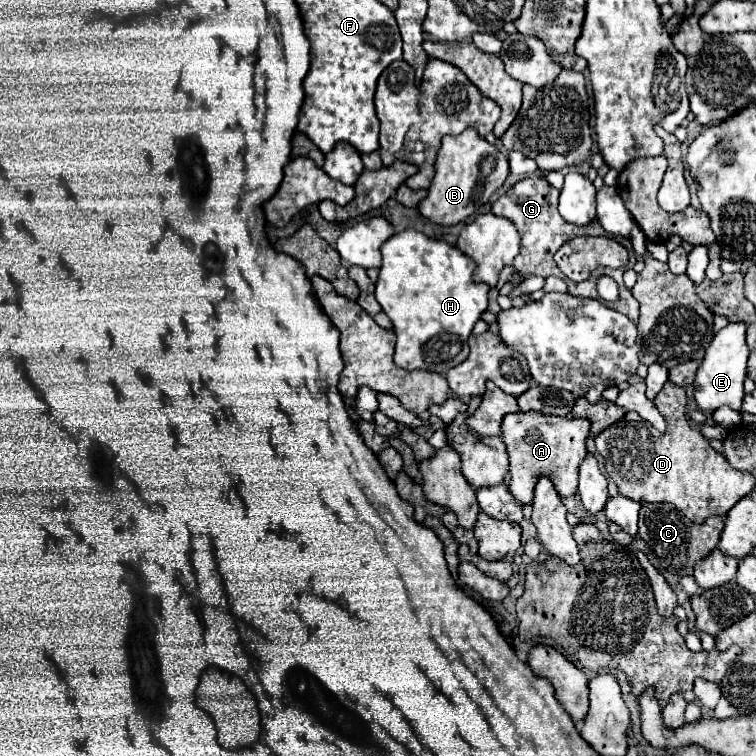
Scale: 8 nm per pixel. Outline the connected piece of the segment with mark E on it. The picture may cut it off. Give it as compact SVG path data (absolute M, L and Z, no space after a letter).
M729 323L723 327L719 333L715 333L711 345L705 351L705 359L699 365L697 377L695 377L695 403L703 413L713 413L715 409L727 405L735 411L741 409L741 399L743 399L743 381L747 377L747 359L749 359L749 349L745 343L745 325L739 323Z

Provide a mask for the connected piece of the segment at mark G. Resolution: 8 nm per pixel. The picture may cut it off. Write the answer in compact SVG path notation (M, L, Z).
M533 175L533 177L527 177L523 181L517 181L507 193L503 193L495 203L493 203L493 213L495 215L501 215L501 217L507 217L515 223L519 235L521 235L521 251L519 255L515 257L513 261L513 267L515 267L515 273L519 275L519 279L525 279L527 275L541 275L541 277L549 277L549 275L555 275L555 277L561 277L567 281L569 285L569 293L571 295L579 295L579 297L589 297L589 299L601 299L599 293L597 293L597 281L595 279L589 279L585 283L573 283L569 281L561 271L559 267L555 265L553 261L553 255L557 253L557 249L573 239L573 237L579 237L579 235L605 235L605 237L613 237L609 235L607 231L603 231L603 227L599 225L599 221L591 221L587 225L575 225L575 223L569 223L565 221L559 211L557 211L557 197L559 197L559 191L555 187L551 187L543 175Z

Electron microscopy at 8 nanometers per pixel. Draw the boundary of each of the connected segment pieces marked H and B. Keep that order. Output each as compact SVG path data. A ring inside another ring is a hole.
M405 229L401 233L395 233L381 245L383 253L383 265L375 283L375 297L381 305L381 309L387 313L387 317L393 323L393 331L397 335L397 347L395 347L395 363L403 369L423 369L423 371L435 371L445 373L469 355L467 339L473 331L473 325L481 319L481 313L487 309L487 283L475 283L473 273L477 269L477 263L473 263L471 257L463 255L457 247L449 245L441 239L431 239L415 229Z
M465 129L459 135L445 135L435 159L435 177L427 197L419 203L419 211L431 223L455 225L483 207L493 191L505 183L507 175L507 157L495 145L489 145L483 137L479 137L475 129Z

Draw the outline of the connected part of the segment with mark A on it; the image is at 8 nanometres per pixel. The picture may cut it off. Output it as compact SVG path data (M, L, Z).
M537 411L511 413L511 415L503 417L501 429L503 429L501 439L503 439L503 443L507 447L507 453L509 453L509 475L511 475L511 481L509 481L507 489L511 491L511 495L519 503L531 503L533 501L533 487L535 487L535 483L537 483L539 477L549 477L561 497L575 495L579 465L581 465L581 461L587 455L587 449L585 449L585 439L589 435L589 423L587 423L587 419L551 417L551 415L541 415Z

